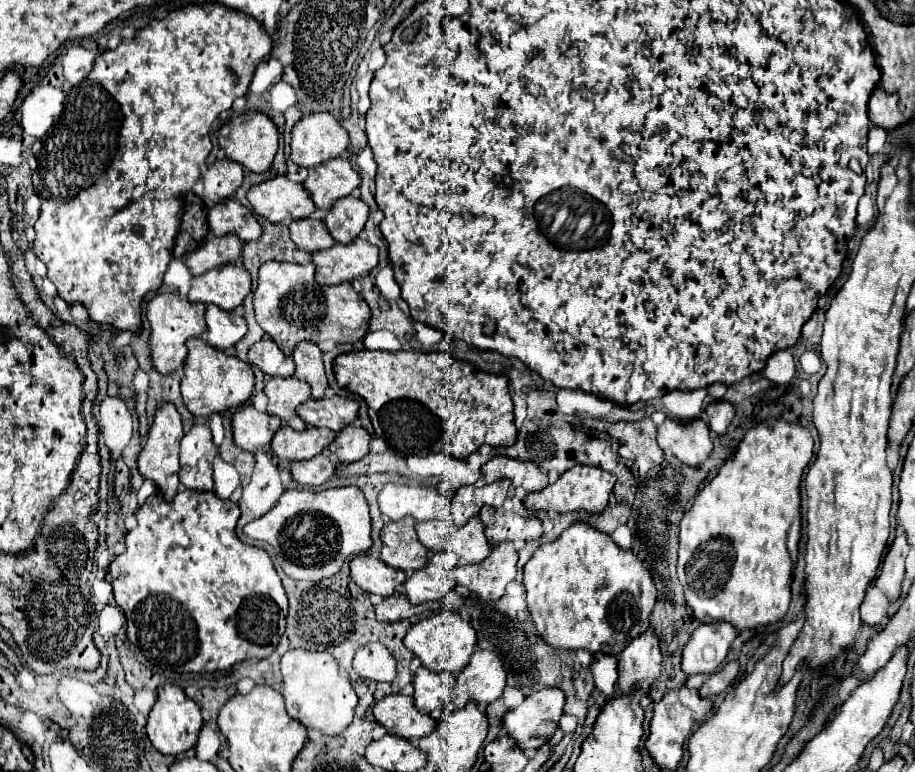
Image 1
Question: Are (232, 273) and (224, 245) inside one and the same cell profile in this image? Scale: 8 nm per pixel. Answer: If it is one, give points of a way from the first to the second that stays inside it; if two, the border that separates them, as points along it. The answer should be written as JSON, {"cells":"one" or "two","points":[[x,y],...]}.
{"cells":"two","points":[[194,277],[199,277],[201,276],[201,274],[206,274],[209,270],[218,268],[219,266],[230,264],[231,262],[241,262]]}

